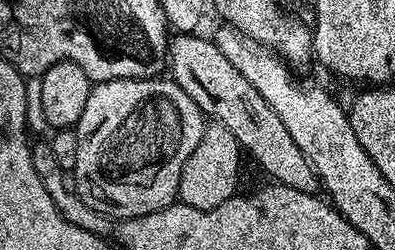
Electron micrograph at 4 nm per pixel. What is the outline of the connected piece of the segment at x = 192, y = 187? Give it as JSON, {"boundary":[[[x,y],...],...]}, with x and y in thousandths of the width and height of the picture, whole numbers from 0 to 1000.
{"boundary":[[[549,492],[519,504],[506,540],[506,572],[496,572],[496,604],[476,620],[456,684],[448,800],[476,828],[499,836],[544,836],[557,828],[605,768],[603,672],[613,660],[615,600],[603,576],[597,540],[577,524],[577,508]]]}

